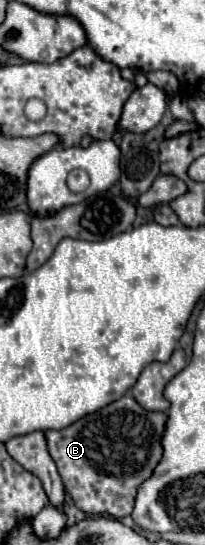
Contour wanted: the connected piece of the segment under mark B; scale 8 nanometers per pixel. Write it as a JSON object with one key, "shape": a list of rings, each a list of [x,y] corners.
{"shape":[[[132,395],[78,419],[66,429],[46,431],[50,455],[58,467],[66,491],[86,515],[110,515],[122,519],[132,513],[134,497],[144,479],[160,461],[160,435],[166,413],[146,411]]]}

